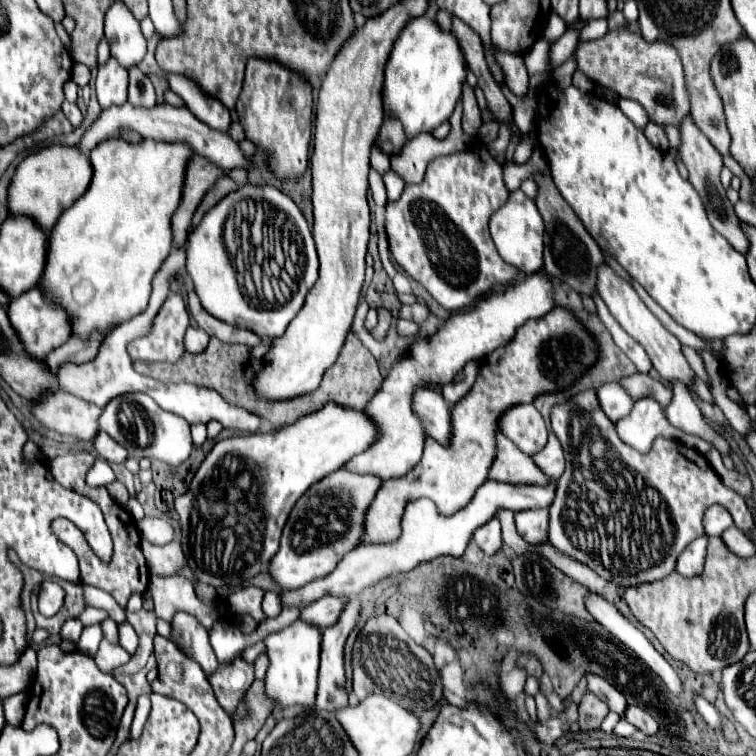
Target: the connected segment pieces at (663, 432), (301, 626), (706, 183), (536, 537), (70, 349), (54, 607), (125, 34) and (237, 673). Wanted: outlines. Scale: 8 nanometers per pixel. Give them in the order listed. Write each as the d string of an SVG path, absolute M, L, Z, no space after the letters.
M639 398L631 414L617 422L617 432L623 438L623 442L627 442L639 452L647 452L657 436L665 436L677 442L685 442L687 446L695 446L695 450L699 450L701 454L707 454L707 450L711 448L709 442L683 434L683 430L675 428L667 420L665 408L655 398Z
M295 620L289 628L269 634L265 638L269 666L265 677L265 694L283 708L305 706L311 708L317 696L317 670L319 670L319 628Z
M687 114L681 124L679 124L679 132L681 132L681 146L679 146L679 156L683 160L683 164L687 166L689 170L689 182L693 184L693 188L699 192L701 200L703 200L703 206L705 206L705 212L709 216L709 222L713 224L713 228L725 236L739 252L745 254L747 250L747 238L743 238L743 232L739 230L739 218L735 216L733 212L733 204L729 202L727 194L725 194L725 188L721 186L721 180L719 180L719 174L721 174L721 168L723 168L723 156L717 152L717 148L709 142L709 138L697 128L697 124L693 122L693 118Z
M547 508L517 512L517 532L529 544L541 544L547 540L547 522L549 522Z
M71 336L63 346L55 348L49 356L47 356L47 370L49 372L57 372L61 364L65 362L73 362L73 364L83 364L89 362L91 356L95 354L97 346L95 346L95 338L91 338L91 342L83 342L81 338Z
M45 580L41 586L41 610L43 614L55 614L63 604L63 588L51 580Z
M113 2L107 10L105 38L111 56L125 68L139 64L147 52L147 42L139 30L139 22L123 2Z
M235 658L231 664L219 666L219 670L209 676L219 704L229 716L235 714L243 694L247 692L253 680L253 664L247 664L241 658Z

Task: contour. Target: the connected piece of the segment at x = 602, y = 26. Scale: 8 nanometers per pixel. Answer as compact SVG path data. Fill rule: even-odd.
M599 18L599 20L589 20L581 38L579 40L595 40L607 34L607 18Z

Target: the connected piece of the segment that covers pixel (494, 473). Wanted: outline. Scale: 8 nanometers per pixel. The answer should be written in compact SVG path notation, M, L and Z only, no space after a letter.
M495 432L497 440L497 454L489 468L489 478L499 482L511 482L511 484L543 484L547 482L547 476L535 466L527 454L523 454L515 444L509 442L507 436L501 432Z

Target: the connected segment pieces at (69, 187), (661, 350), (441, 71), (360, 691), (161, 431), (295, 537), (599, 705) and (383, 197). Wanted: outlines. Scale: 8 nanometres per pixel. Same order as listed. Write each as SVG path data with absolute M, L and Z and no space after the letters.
M47 146L35 154L29 154L15 170L7 188L9 214L31 218L43 232L49 232L59 220L61 212L69 208L91 182L91 162L85 154L79 154L75 146Z
M601 264L599 270L597 270L597 292L605 300L605 304L611 310L611 314L617 318L617 322L623 326L623 330L645 348L645 352L649 354L655 370L661 374L661 378L667 380L667 382L683 380L687 384L687 388L693 392L691 378L695 376L695 372L689 368L689 364L685 362L685 358L681 354L681 342L645 306L645 302L639 298L639 294L635 292L635 288L625 278L621 278L609 264Z
M413 18L401 30L393 44L385 66L383 80L383 118L397 118L403 124L407 140L413 140L421 132L433 132L443 124L461 98L461 86L465 82L465 58L459 44L451 34L439 30L435 20Z
M389 614L371 616L365 622L353 644L351 664L353 692L359 700L363 700L369 694L381 692L417 716L443 702L443 682L433 664L431 654L423 646L415 644L401 628L401 624Z
M129 392L129 394L113 398L103 408L99 416L99 426L113 440L117 440L129 452L129 456L157 458L157 460L167 462L169 466L183 464L189 458L191 448L193 448L189 424L183 418L159 408L157 402L143 392Z
M337 470L311 486L289 514L281 536L281 548L269 564L271 578L283 590L297 590L315 578L327 576L339 558L359 544L359 534L363 532L363 514L379 486L381 480L375 476L351 474L345 470Z
M585 692L579 704L579 726L581 730L593 730L599 728L609 712L609 706L597 698L593 692Z
M377 170L369 172L369 190L371 190L371 196L373 196L377 206L385 206L387 204L387 192L385 192L383 176Z

